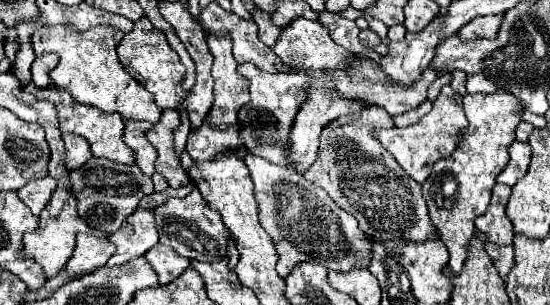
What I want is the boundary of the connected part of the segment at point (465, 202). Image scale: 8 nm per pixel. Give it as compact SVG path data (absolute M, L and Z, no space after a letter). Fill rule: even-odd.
M496 91L492 95L474 93L464 95L464 113L468 119L468 127L462 131L464 137L450 157L436 161L430 177L422 185L430 219L450 251L448 267L454 275L460 273L466 259L466 243L474 235L474 219L488 207L492 187L496 185L496 175L510 159L508 147L516 139L514 131L522 119L522 105L510 97L508 91Z

